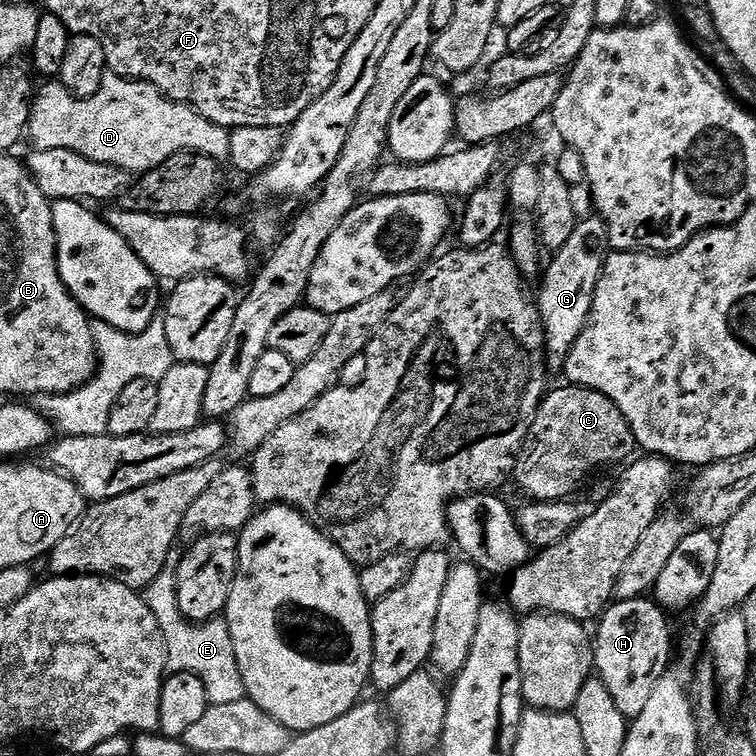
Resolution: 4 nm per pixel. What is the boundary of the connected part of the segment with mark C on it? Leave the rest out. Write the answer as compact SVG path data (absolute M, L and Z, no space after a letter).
M553 387L545 395L516 458L514 480L536 502L567 501L588 476L611 464L623 465L638 448L622 410L606 394L593 388L563 387Z

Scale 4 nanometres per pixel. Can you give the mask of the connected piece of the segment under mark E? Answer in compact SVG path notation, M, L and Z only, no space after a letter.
M165 566L155 582L148 585L146 599L154 618L158 618L158 626L164 635L168 651L167 671L189 672L202 678L209 705L230 706L230 702L245 699L244 679L240 673L238 658L234 654L234 642L230 638L227 619L207 620L205 624L194 624L187 620L178 606L176 569L172 566Z

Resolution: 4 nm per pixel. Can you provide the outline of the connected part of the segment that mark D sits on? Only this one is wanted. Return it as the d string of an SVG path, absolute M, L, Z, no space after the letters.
M105 71L102 86L93 96L77 98L59 82L44 82L32 97L27 135L33 149L74 150L82 158L118 166L129 174L157 168L179 152L206 154L218 162L228 159L229 129L210 122L187 104L177 104L152 84L128 80Z

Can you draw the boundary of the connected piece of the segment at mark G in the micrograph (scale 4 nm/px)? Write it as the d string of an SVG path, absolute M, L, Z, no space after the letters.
M593 214L585 220L577 220L574 226L574 234L566 238L566 246L558 250L551 257L552 261L547 261L542 272L540 284L540 296L538 292L538 307L540 317L544 323L544 341L546 342L546 354L548 355L548 371L552 374L563 373L566 366L566 358L570 350L574 350L574 342L582 334L582 330L588 321L588 315L594 302L594 290L598 286L598 278L604 269L604 259L608 257L610 245L608 243L608 227L601 216Z

